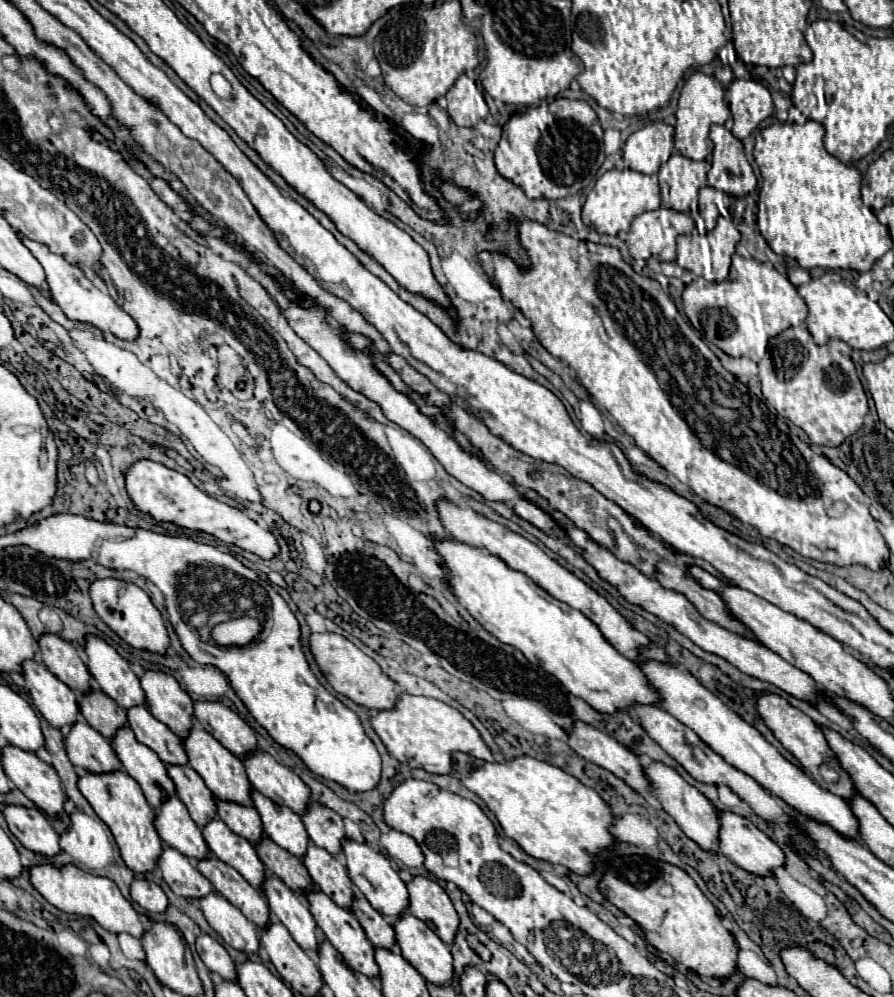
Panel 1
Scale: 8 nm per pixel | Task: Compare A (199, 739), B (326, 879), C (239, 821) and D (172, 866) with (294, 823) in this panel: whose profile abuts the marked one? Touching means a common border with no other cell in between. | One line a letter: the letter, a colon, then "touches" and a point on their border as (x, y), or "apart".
A: touches (250, 796)
B: touches (306, 849)
C: touches (260, 818)
D: apart

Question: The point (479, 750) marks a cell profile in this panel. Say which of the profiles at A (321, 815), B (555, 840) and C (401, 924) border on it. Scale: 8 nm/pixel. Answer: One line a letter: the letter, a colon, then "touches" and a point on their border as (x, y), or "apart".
A: apart
B: touches (471, 756)
C: apart

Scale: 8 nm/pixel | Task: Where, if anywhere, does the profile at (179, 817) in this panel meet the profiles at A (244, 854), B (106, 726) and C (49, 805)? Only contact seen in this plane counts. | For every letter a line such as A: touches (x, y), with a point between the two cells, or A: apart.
A: touches (204, 841)
B: apart
C: apart

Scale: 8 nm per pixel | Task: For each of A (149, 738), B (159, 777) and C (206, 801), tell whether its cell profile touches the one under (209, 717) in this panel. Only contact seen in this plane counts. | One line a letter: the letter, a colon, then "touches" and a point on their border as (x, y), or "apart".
A: apart
B: apart
C: apart

